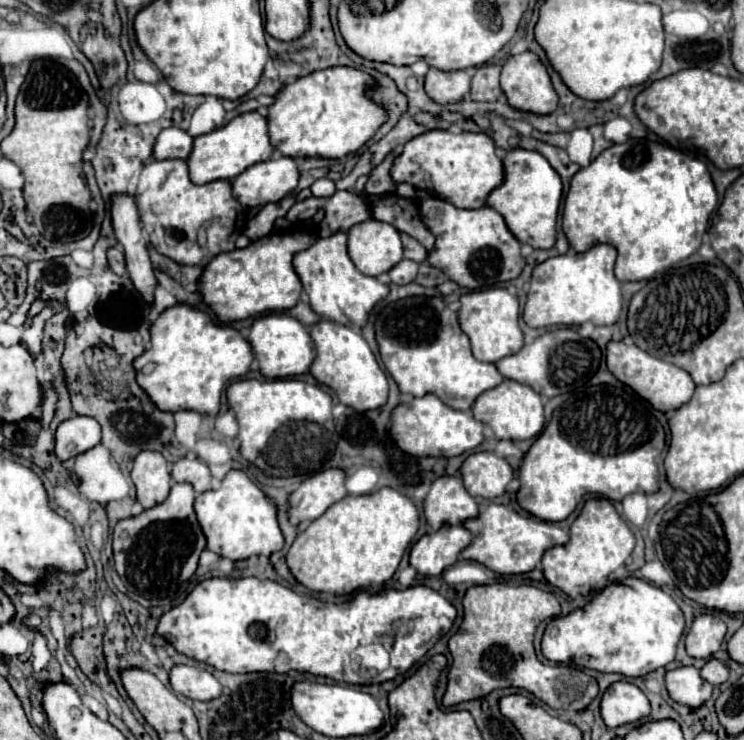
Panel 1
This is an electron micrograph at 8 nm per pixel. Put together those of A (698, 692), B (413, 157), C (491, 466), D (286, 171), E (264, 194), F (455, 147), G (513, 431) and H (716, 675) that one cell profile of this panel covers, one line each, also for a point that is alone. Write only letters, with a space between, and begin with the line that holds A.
A
B F
C
D E
G
H

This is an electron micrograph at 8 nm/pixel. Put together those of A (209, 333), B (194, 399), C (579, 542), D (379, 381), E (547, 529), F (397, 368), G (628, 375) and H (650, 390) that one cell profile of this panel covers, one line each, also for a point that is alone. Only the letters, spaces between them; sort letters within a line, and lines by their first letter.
A B
C
D
E
F
G H

